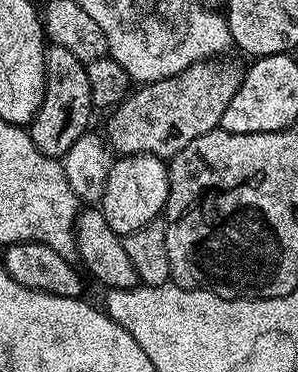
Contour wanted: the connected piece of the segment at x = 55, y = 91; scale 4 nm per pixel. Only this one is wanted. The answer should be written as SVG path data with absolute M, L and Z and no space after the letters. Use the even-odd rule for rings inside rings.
M48 44L44 48L45 55L45 95L37 115L29 126L29 132L37 151L41 151L46 157L62 159L81 139L84 133L88 132L93 114L91 104L91 92L89 91L89 75L87 66L77 55L65 51L65 47Z

